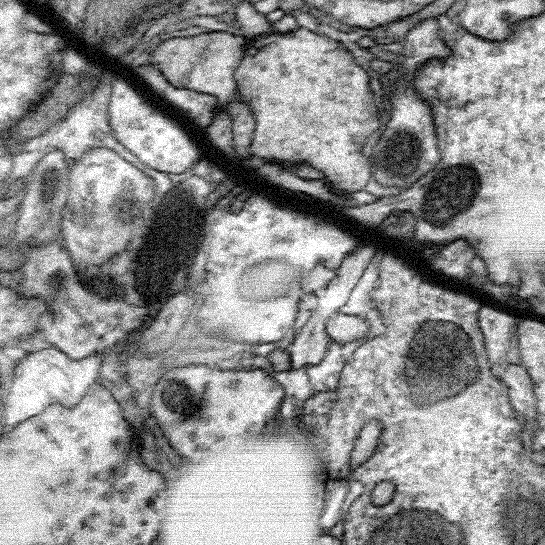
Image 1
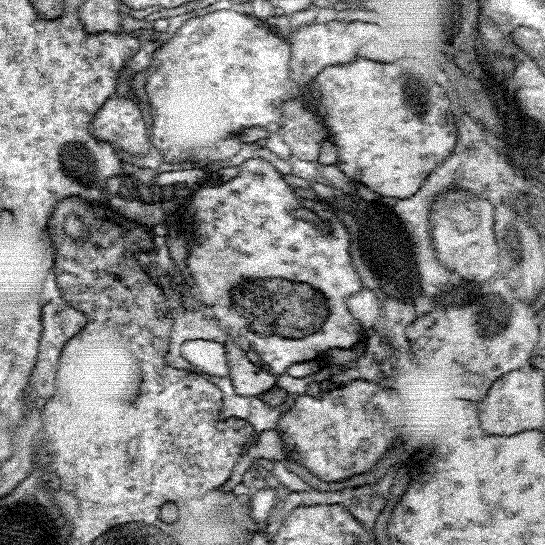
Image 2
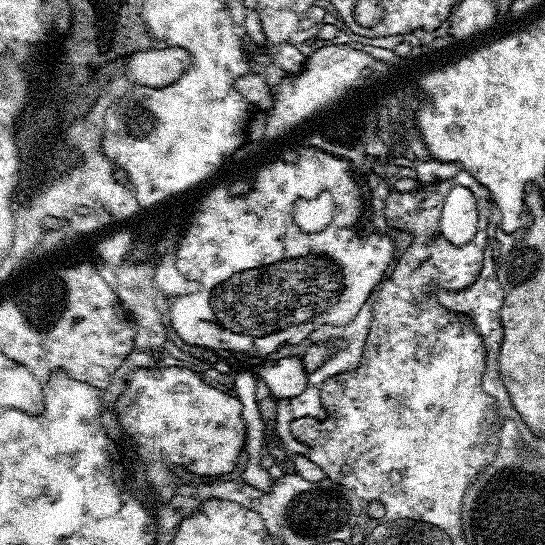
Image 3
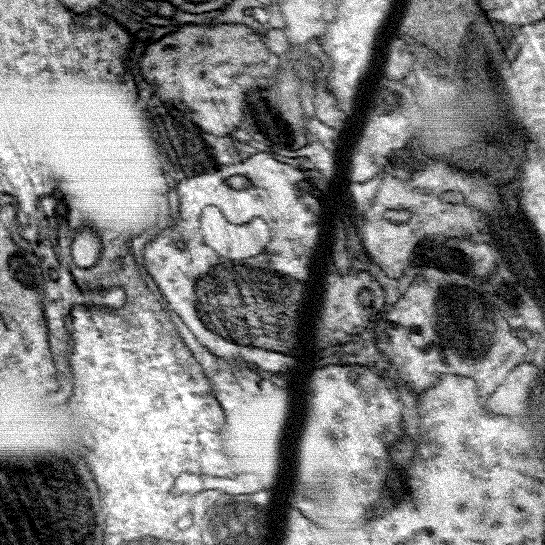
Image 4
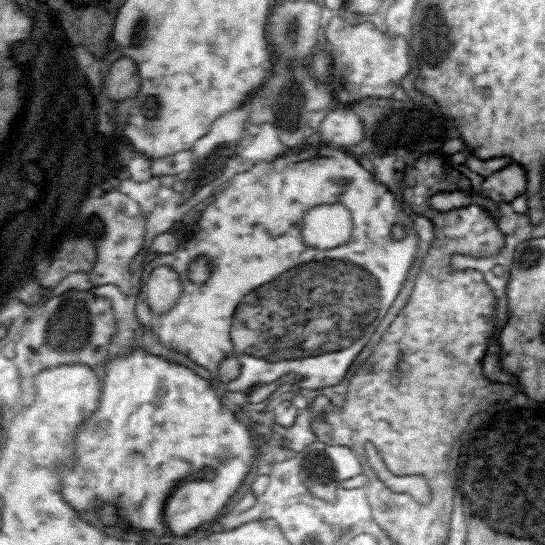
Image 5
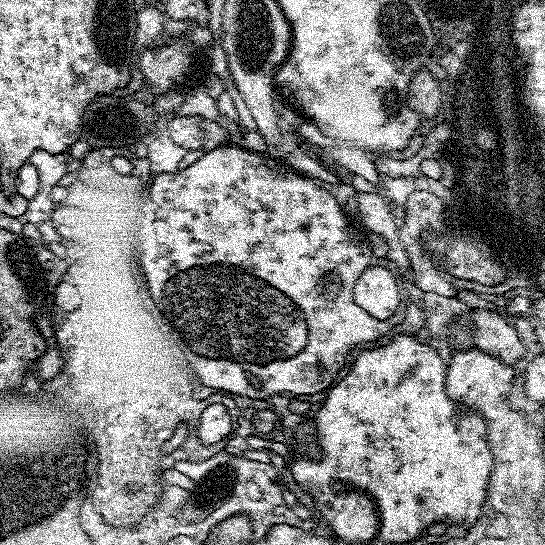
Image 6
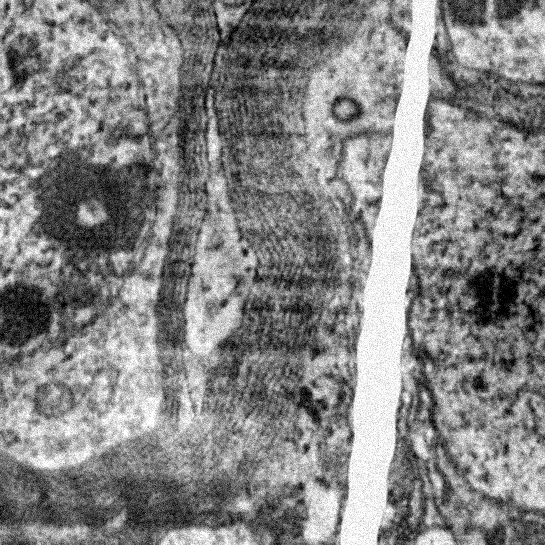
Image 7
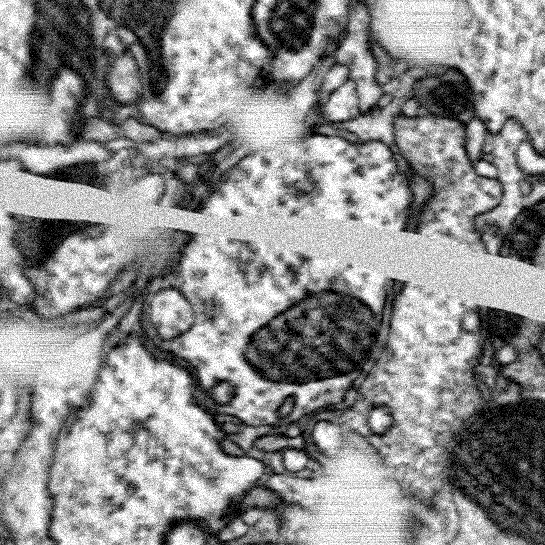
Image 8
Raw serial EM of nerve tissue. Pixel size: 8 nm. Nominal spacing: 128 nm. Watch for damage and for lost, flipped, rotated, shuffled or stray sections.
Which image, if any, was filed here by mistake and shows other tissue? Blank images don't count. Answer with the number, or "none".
7

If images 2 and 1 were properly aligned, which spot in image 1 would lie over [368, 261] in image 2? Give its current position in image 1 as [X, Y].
[193, 235]

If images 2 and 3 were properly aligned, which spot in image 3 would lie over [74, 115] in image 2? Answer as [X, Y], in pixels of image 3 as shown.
[455, 90]

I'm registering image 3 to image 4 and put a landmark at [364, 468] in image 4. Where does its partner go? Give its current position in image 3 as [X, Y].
[145, 465]

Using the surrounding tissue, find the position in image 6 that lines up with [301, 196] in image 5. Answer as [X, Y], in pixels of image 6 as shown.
[243, 196]

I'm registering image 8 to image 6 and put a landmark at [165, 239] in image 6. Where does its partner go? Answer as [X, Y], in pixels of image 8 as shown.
[383, 218]

